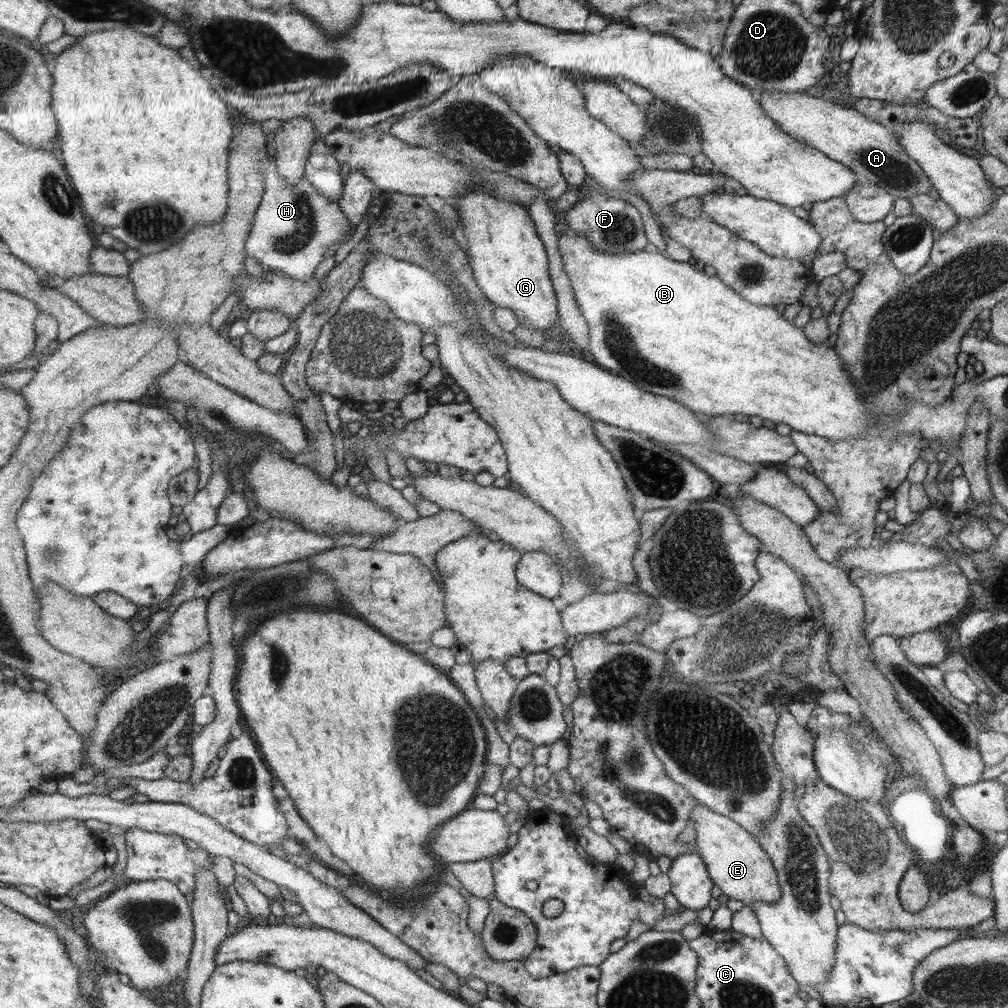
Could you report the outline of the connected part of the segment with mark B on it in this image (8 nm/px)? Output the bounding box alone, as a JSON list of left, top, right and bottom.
[558,228,874,440]

